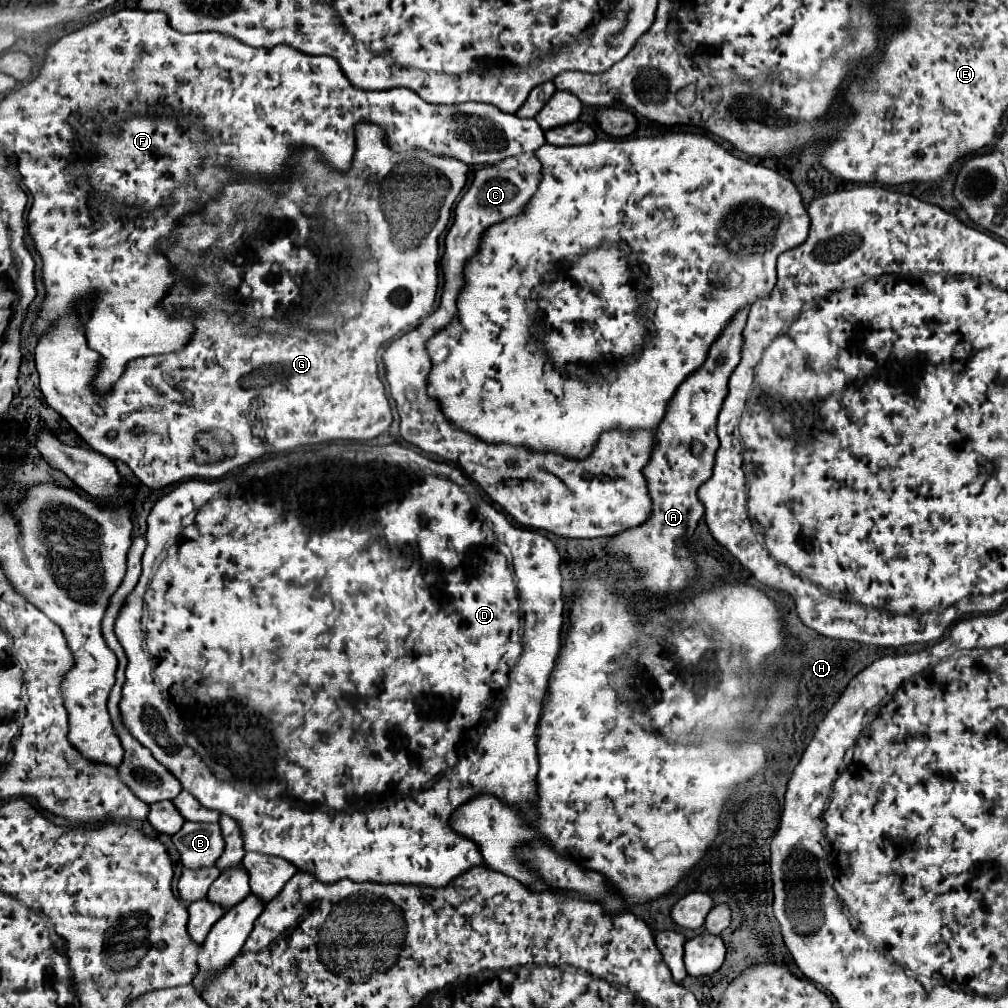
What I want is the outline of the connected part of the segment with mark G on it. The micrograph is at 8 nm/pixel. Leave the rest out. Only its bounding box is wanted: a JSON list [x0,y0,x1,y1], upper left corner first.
[36,125,468,489]

